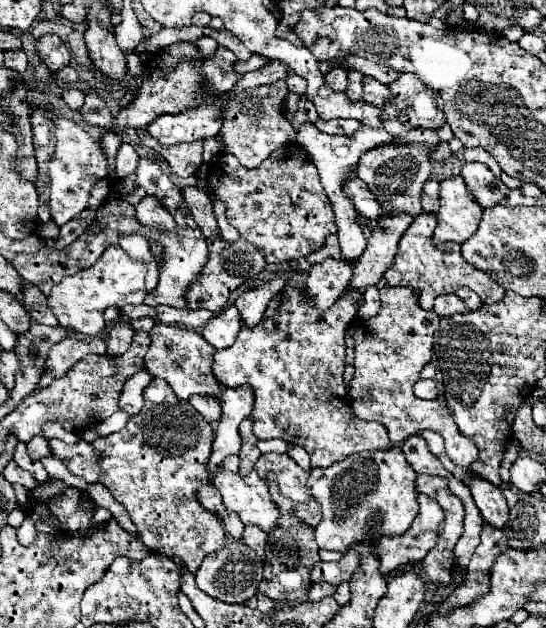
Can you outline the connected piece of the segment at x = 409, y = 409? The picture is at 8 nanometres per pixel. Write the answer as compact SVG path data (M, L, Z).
M381 285L379 293L379 313L367 319L357 317L349 325L349 335L355 341L355 371L349 383L351 409L359 419L383 423L393 445L401 445L407 437L431 429L445 439L447 455L455 465L471 467L479 461L479 449L471 437L465 437L459 431L449 407L443 401L423 401L413 393L413 385L419 381L423 365L431 361L433 335L439 329L439 317L435 311L421 309L419 297L411 287Z

